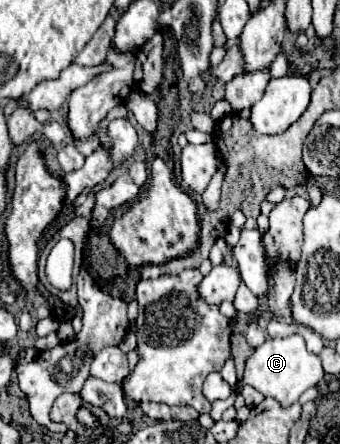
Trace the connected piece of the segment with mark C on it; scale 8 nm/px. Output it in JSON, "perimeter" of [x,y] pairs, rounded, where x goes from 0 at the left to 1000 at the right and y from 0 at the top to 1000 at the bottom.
{"perimeter":[[[859,755],[835,764],[782,764],[765,782],[753,782],[753,791],[724,813],[712,865],[741,867],[776,894],[812,899],[829,917],[853,917],[859,908],[876,903],[876,894],[900,876],[935,867],[947,849],[953,849],[953,831],[941,804],[900,791],[900,773],[882,755]]]}

